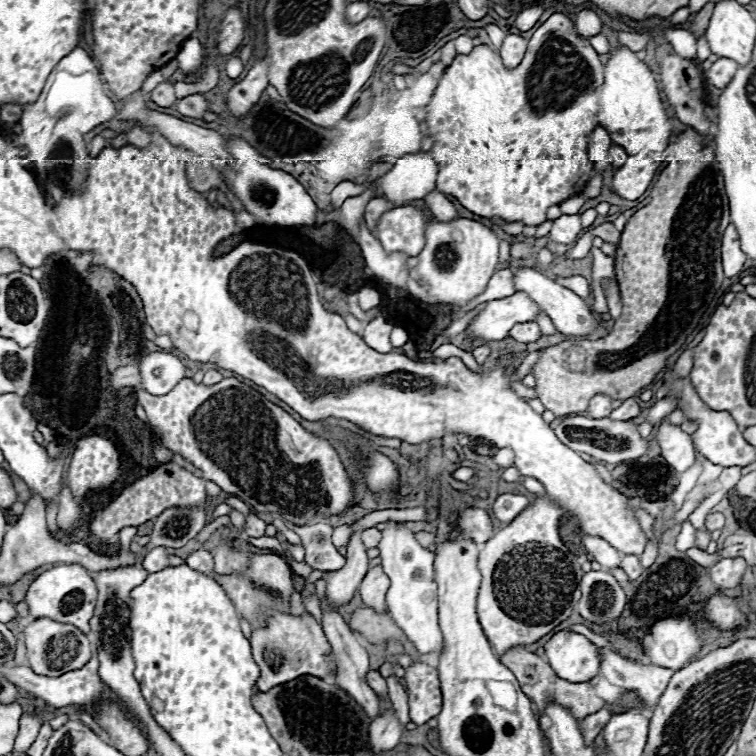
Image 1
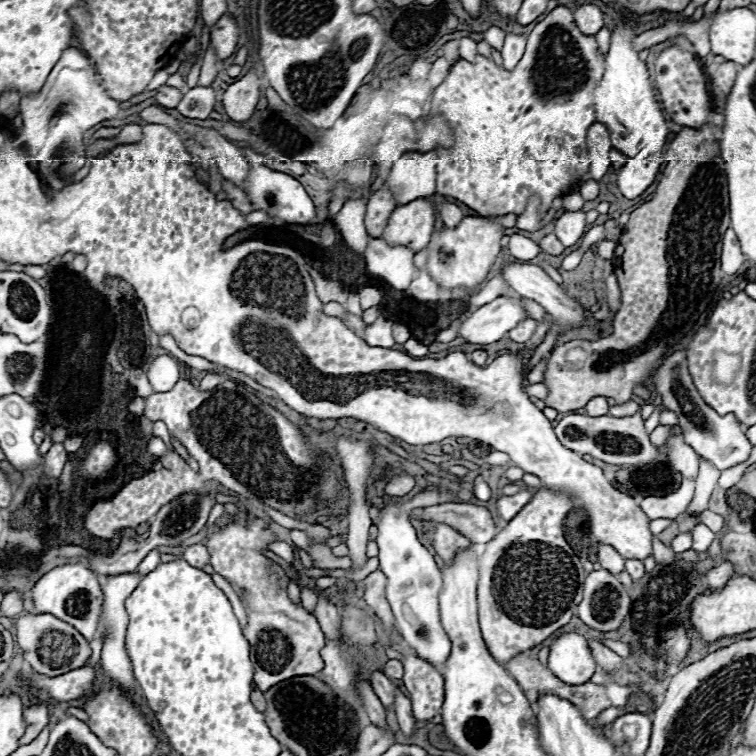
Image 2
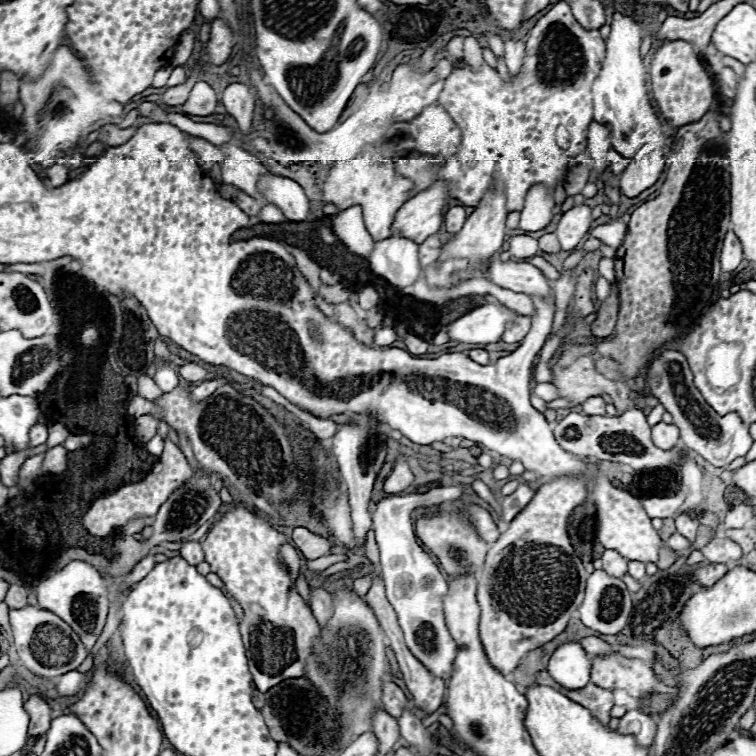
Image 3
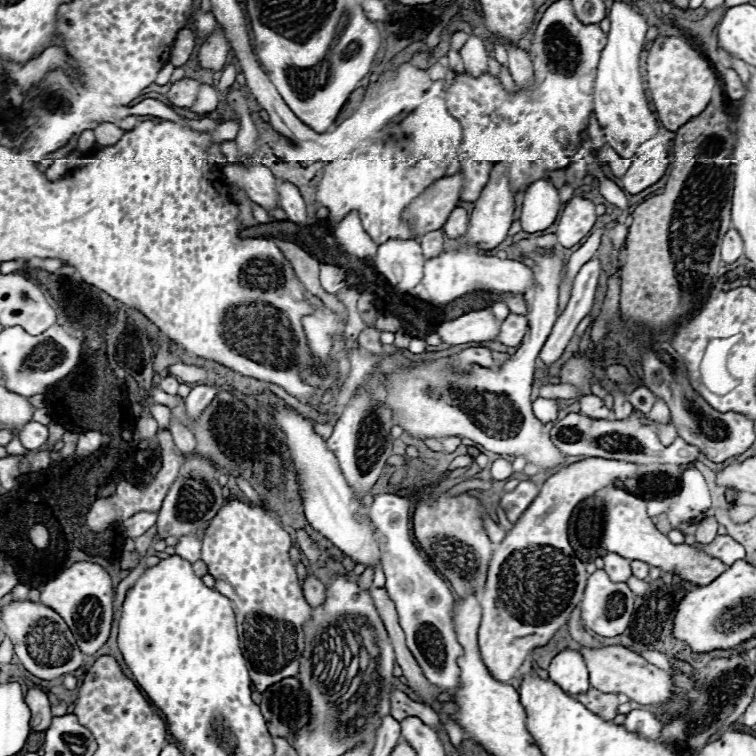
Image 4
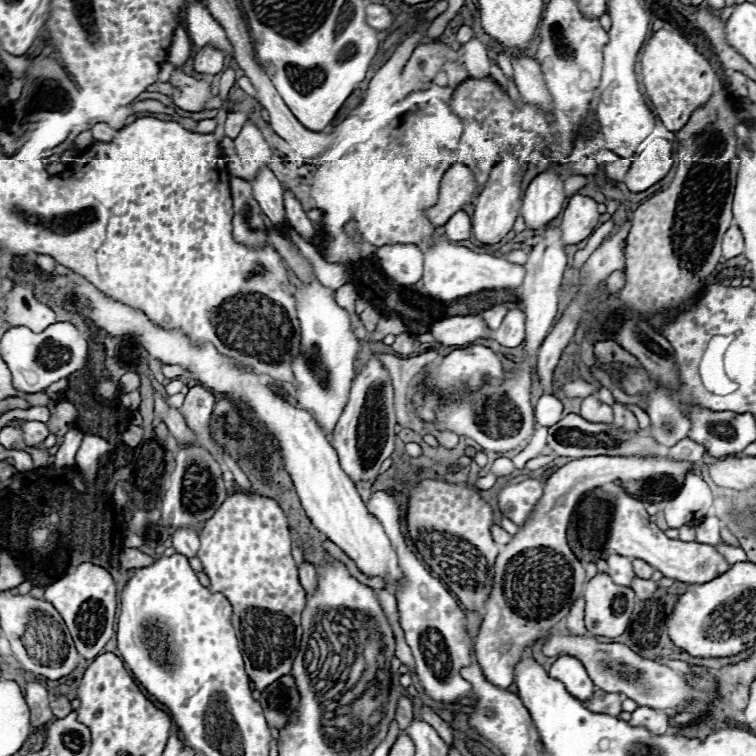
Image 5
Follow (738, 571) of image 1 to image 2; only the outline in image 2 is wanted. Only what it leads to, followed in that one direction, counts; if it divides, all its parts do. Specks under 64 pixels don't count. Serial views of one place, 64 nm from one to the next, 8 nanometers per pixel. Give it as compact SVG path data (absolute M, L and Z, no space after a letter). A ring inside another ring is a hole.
M722 562L718 566L714 566L712 570L706 572L706 580L712 588L722 588L722 584L726 584L726 580L730 580L730 576L736 574L736 568L732 562Z

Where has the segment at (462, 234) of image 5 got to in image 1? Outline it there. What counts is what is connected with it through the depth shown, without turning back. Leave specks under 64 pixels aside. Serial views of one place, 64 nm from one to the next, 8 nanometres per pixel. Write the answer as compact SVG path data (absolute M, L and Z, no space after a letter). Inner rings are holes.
M432 190L428 192L424 198L424 208L436 218L436 220L442 220L442 222L448 222L448 220L454 220L456 218L456 208L454 204L438 190Z

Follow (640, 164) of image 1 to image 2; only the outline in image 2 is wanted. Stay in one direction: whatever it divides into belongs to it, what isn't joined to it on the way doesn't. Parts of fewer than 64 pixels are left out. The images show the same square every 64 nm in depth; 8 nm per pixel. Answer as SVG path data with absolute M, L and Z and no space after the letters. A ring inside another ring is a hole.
M652 154L644 160L628 158L628 162L618 170L618 178L616 178L620 192L628 200L638 198L654 182L658 174L658 162L660 162L660 154Z

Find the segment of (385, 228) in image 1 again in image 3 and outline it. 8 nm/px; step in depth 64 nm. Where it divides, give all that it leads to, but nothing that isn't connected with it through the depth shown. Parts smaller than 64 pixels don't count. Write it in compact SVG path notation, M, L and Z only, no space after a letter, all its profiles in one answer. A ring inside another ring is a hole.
M434 182L426 192L410 198L394 218L394 236L422 244L428 236L440 230L444 212L448 210L448 190L444 182Z

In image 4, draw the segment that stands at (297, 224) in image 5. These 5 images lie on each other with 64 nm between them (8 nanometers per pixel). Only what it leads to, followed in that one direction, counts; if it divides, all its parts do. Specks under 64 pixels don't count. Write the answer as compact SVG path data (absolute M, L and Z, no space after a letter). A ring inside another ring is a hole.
M278 182L278 198L280 198L280 208L286 212L286 218L290 222L296 222L300 226L308 224L304 198L292 182Z

